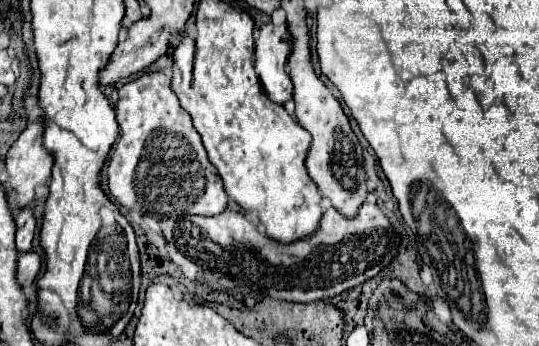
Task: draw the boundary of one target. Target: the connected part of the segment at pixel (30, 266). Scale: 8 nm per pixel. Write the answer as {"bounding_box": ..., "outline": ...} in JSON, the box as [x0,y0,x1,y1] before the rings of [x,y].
{"bounding_box":[16,251,40,287],"outline":[[[34,251],[22,253],[18,257],[18,269],[16,269],[16,281],[20,283],[20,287],[34,287],[36,277],[40,271],[40,255]]]}

